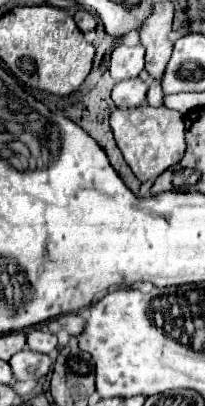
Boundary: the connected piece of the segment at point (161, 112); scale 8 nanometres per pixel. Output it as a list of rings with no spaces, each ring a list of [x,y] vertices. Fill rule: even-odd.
[[[142,105],[136,109],[116,109],[110,115],[110,127],[112,127],[112,135],[116,139],[118,149],[124,153],[126,163],[130,165],[132,173],[142,183],[156,179],[168,167],[176,165],[186,151],[182,113],[166,109],[164,105],[162,107]]]

